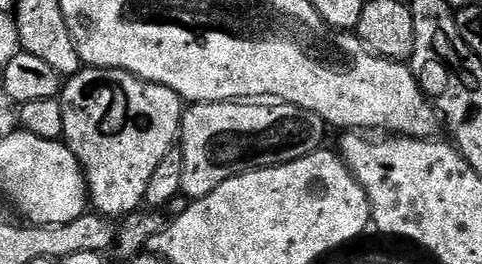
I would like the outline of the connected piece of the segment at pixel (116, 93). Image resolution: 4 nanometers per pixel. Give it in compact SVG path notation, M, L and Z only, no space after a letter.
M82 68L63 83L58 95L62 104L63 141L74 152L84 167L90 183L90 206L97 214L113 220L135 214L145 205L146 188L150 188L150 176L158 172L162 156L177 145L180 122L184 118L185 103L170 88L142 80L125 70L97 70Z

